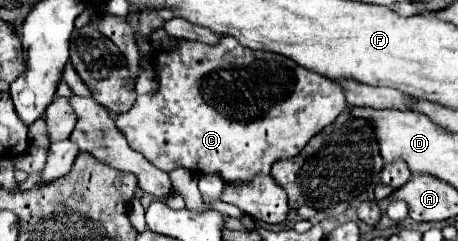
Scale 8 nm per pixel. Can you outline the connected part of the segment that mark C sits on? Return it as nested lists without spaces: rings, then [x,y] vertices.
[[[226,35],[220,37],[216,45],[206,45],[206,43],[182,39],[172,49],[156,55],[154,71],[156,71],[156,79],[158,79],[158,91],[150,97],[138,97],[130,111],[116,117],[116,127],[124,133],[124,137],[128,139],[128,145],[134,151],[140,151],[158,169],[162,169],[162,167],[174,167],[174,169],[182,167],[182,169],[188,169],[188,171],[196,171],[198,175],[218,175],[218,177],[224,179],[224,183],[250,183],[250,179],[254,179],[256,175],[270,175],[270,167],[272,167],[274,161],[286,159],[286,157],[296,157],[304,149],[304,145],[318,131],[322,131],[324,127],[334,123],[334,119],[348,107],[346,95],[342,95],[342,87],[338,87],[338,81],[332,81],[328,77],[312,73],[312,71],[300,67],[298,63],[294,63],[292,59],[282,57],[278,53],[244,49],[234,37],[226,37]]]

